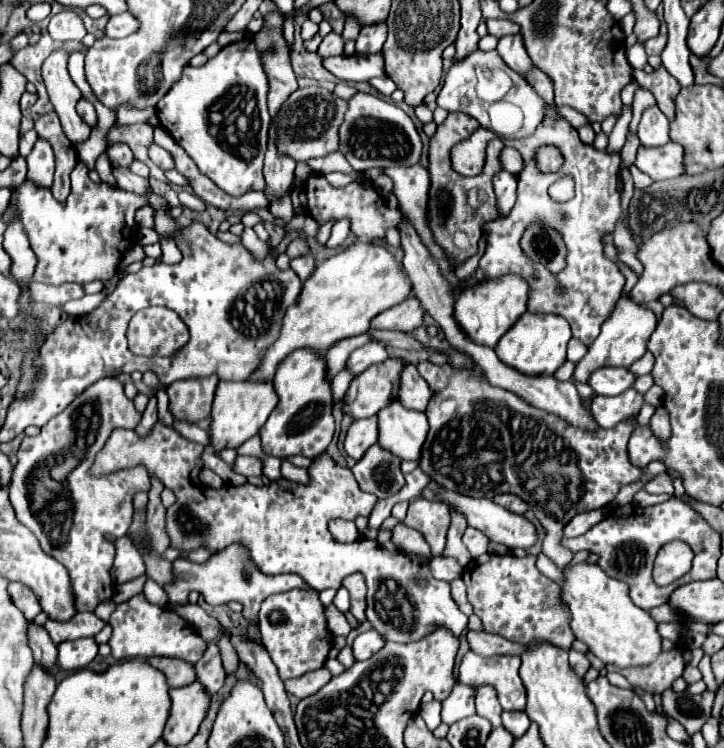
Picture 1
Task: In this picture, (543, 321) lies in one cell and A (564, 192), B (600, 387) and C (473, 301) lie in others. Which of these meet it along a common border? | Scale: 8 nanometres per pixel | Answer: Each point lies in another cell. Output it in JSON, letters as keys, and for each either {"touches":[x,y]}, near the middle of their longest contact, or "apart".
{"A":"apart","B":"apart","C":{"touches":[509,329]}}

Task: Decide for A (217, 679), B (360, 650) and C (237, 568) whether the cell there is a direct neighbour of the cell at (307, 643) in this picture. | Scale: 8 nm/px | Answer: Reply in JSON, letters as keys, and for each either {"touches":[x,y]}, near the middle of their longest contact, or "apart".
{"A":"apart","B":"apart","C":{"touches":[277,593]}}

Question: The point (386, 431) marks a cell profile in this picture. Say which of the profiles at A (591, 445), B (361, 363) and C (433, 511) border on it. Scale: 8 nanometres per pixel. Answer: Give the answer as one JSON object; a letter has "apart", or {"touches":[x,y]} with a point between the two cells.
{"A":{"touches":[426,435]},"B":"apart","C":"apart"}

